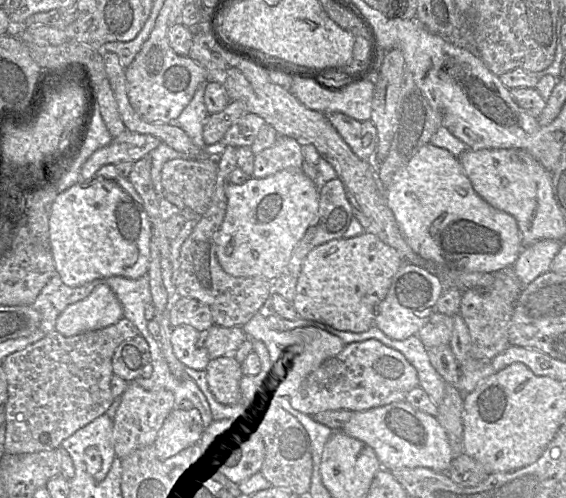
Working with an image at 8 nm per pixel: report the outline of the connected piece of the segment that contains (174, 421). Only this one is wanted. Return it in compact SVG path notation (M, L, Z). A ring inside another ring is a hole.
M174 408L165 419L154 441L156 456L164 461L198 442L204 432L201 414L197 408Z

